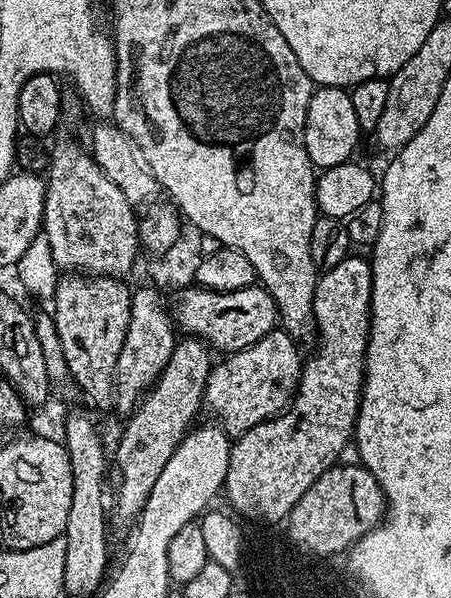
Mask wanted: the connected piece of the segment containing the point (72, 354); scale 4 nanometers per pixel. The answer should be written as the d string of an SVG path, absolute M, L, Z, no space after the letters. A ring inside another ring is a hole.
M74 271L59 280L52 298L56 335L60 335L60 347L64 347L64 359L68 363L70 378L73 384L78 384L92 400L98 401L102 409L111 408L116 359L120 359L120 347L124 347L124 335L128 331L132 289L125 283L125 280L116 277L83 275Z

